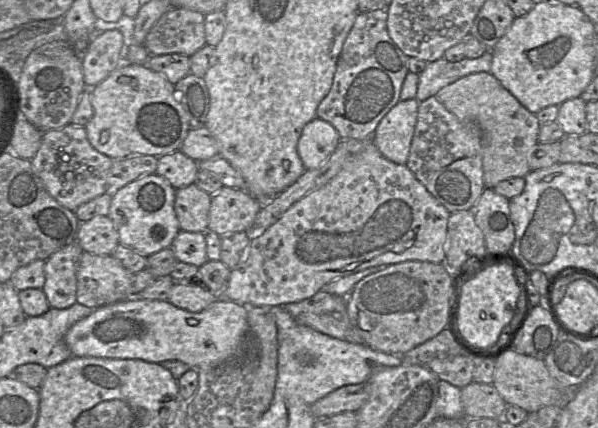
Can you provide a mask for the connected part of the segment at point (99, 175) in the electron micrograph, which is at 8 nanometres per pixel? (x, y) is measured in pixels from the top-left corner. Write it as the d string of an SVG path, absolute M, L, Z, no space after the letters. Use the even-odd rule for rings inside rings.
M67 124L42 133L41 144L31 159L31 166L48 193L63 207L75 213L81 204L106 193L106 182L113 161L92 147L84 126Z

